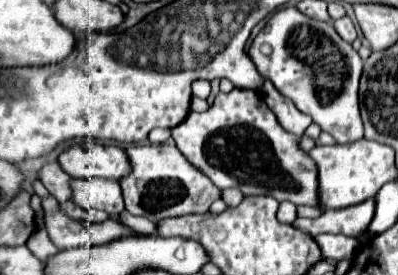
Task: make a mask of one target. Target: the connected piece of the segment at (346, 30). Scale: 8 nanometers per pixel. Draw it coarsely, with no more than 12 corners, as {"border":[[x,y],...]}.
{"border":[[349,16],[335,20],[335,30],[343,40],[357,38]]}

